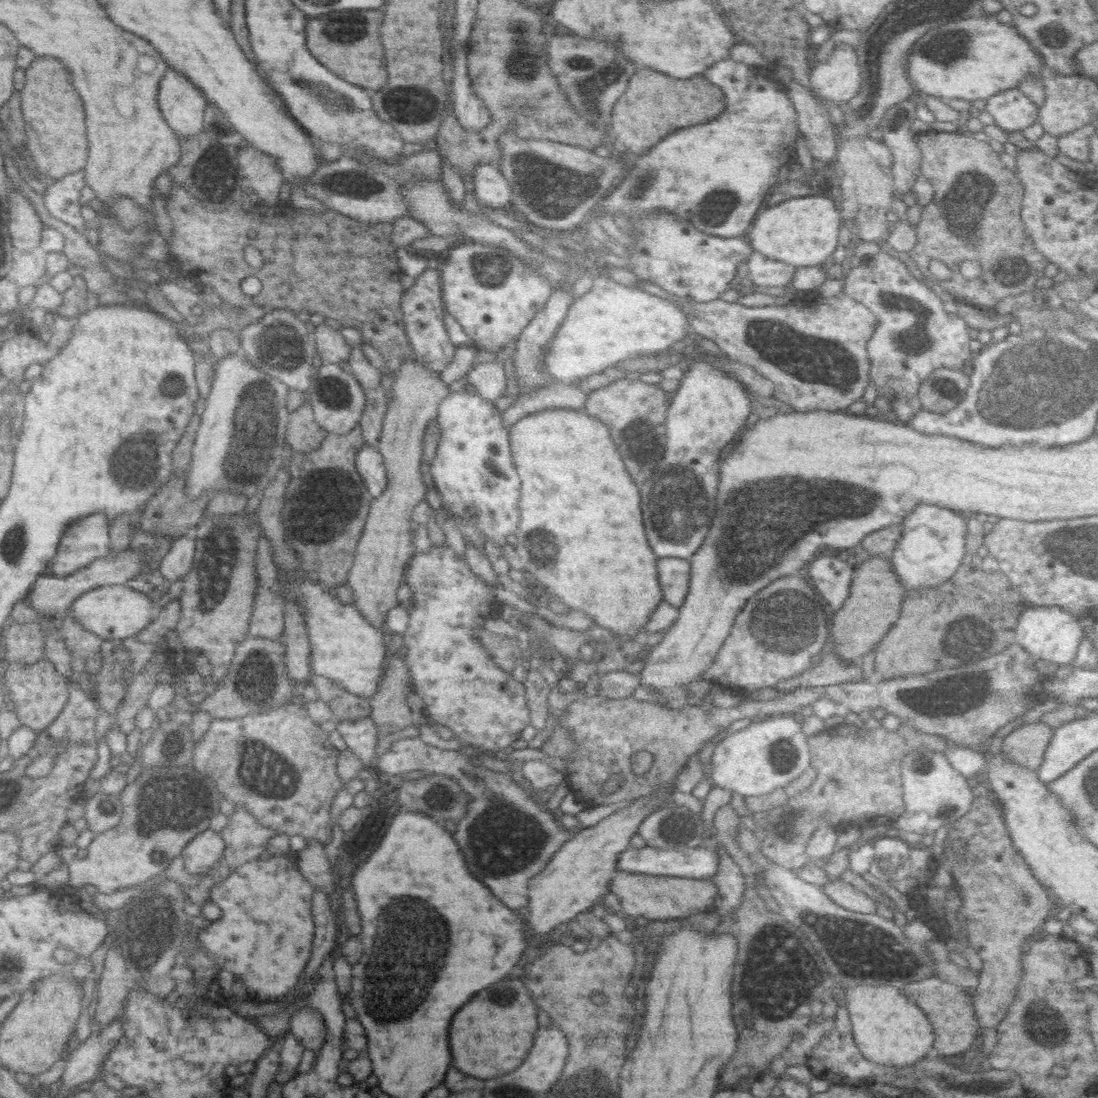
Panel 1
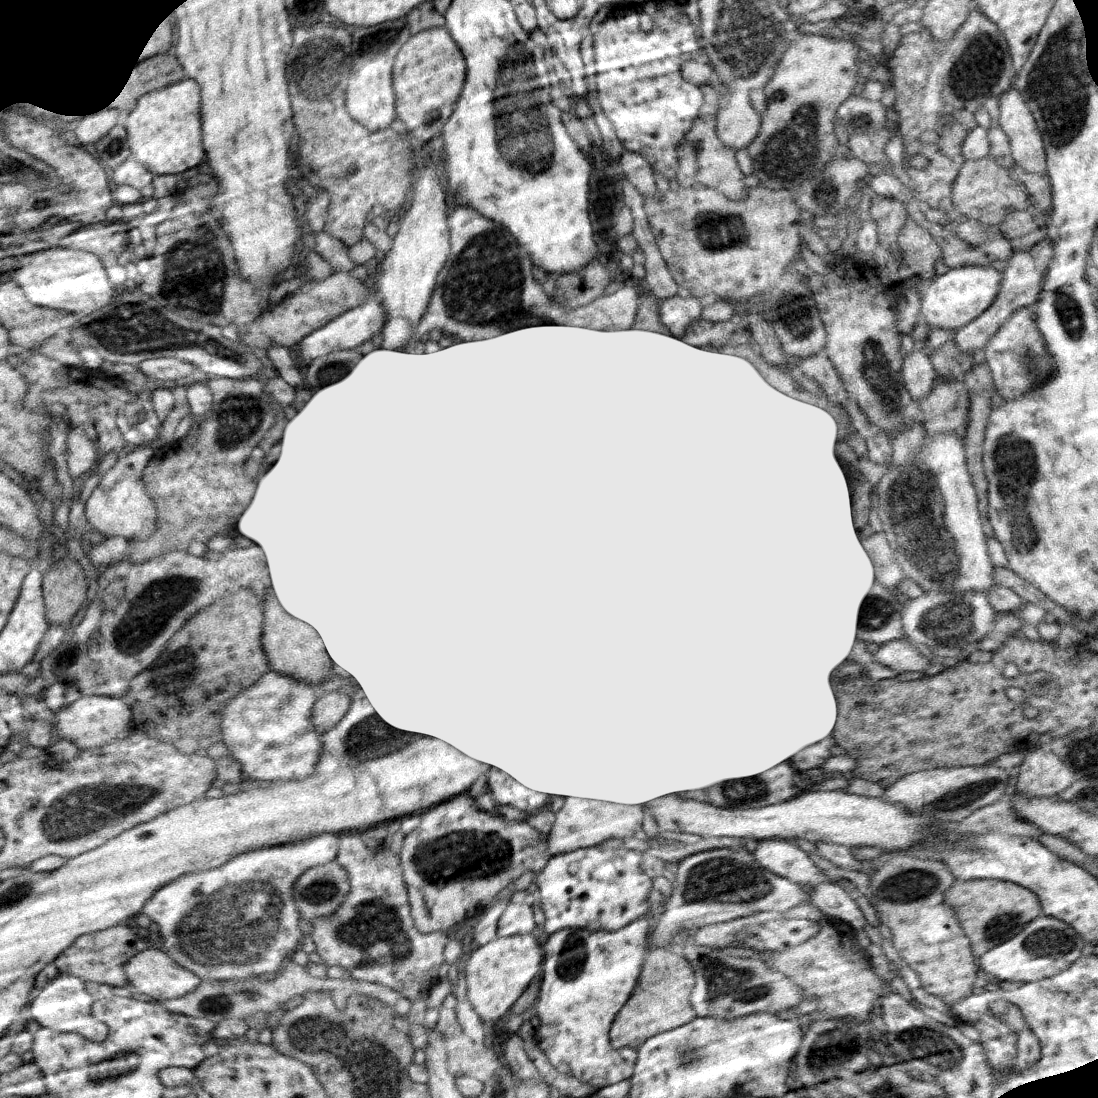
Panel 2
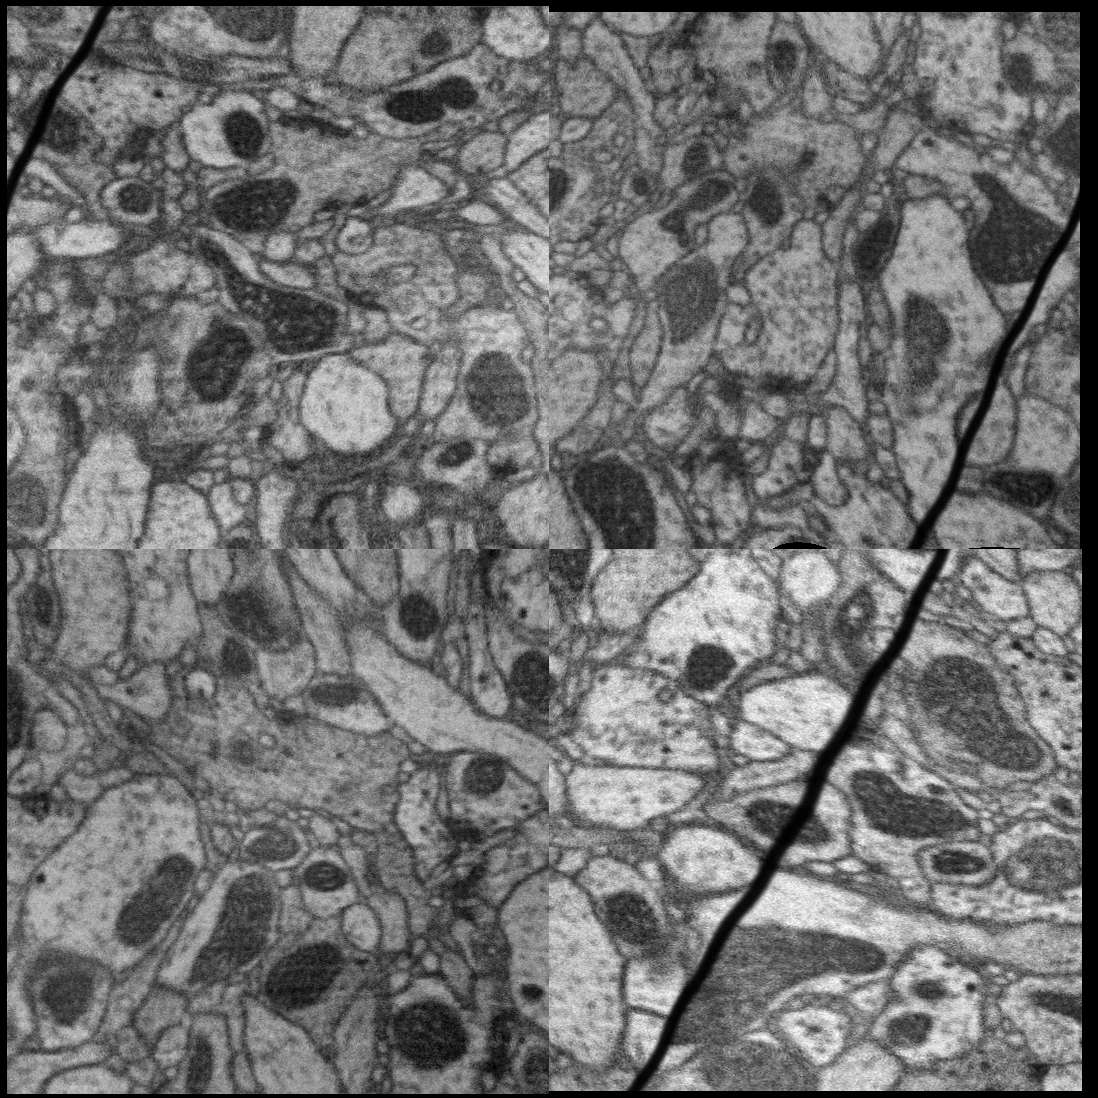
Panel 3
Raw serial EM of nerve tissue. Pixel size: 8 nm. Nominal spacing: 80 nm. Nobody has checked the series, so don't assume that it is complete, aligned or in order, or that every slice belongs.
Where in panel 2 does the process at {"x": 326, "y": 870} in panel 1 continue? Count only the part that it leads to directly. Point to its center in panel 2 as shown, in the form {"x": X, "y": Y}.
{"x": 638, "y": 171}

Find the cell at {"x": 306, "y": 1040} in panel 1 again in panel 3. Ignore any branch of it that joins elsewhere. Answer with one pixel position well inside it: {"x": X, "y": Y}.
{"x": 845, "y": 441}

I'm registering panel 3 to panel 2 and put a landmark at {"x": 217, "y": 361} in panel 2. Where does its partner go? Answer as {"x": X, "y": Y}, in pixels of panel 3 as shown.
{"x": 242, "y": 264}

